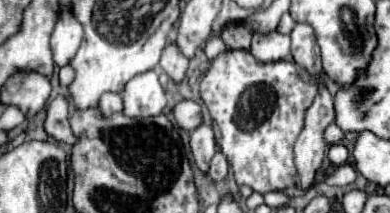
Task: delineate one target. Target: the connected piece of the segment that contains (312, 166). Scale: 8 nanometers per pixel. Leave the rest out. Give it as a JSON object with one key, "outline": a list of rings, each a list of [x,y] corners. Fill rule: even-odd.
{"outline":[[[319,85],[319,93],[313,99],[313,105],[307,109],[305,127],[295,143],[295,163],[297,163],[297,179],[295,185],[301,189],[309,189],[317,171],[321,169],[321,159],[327,153],[327,143],[323,139],[323,131],[327,125],[335,121],[333,97],[325,85]],[[319,105],[325,105],[325,111],[315,111]]]}

